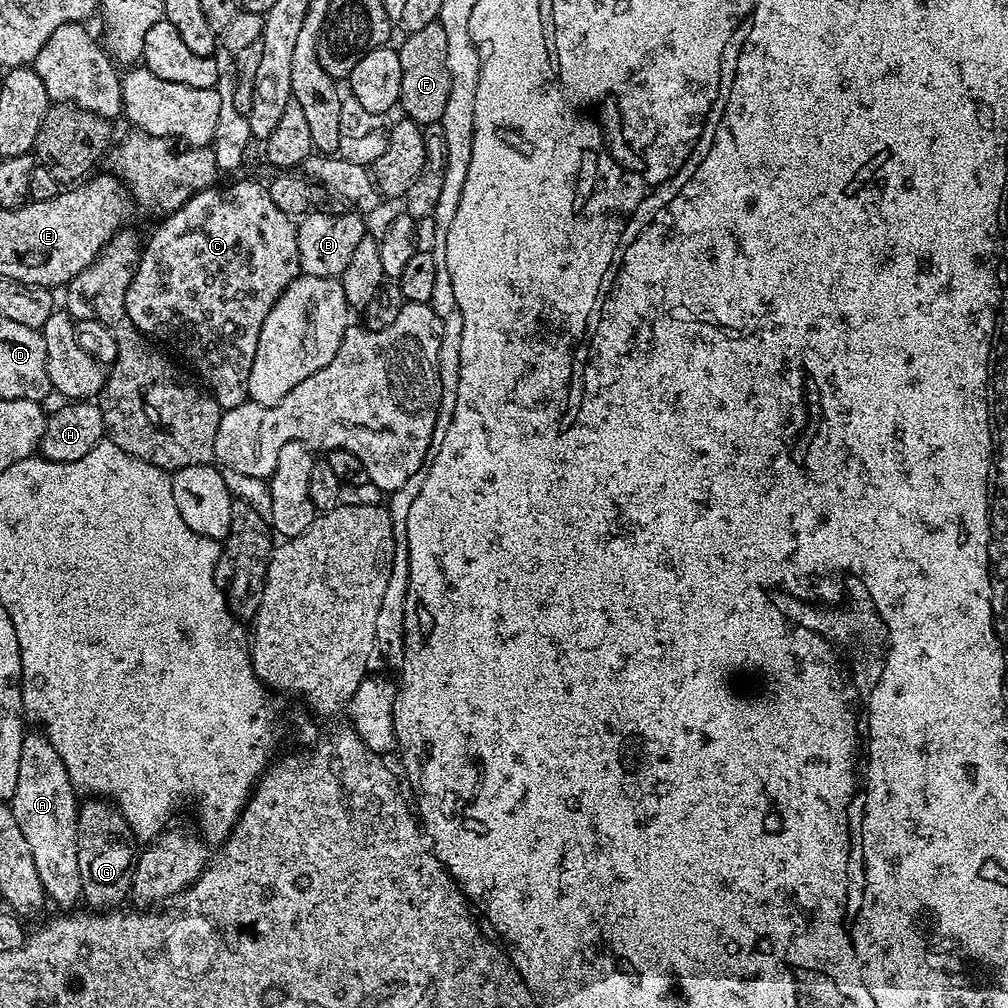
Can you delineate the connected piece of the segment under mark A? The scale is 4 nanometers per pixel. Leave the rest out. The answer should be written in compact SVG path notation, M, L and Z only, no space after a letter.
M32 731L25 735L22 742L22 758L18 758L18 786L14 786L10 807L30 846L45 893L51 903L53 900L64 907L61 909L68 910L75 900L81 899L76 829L78 793L70 782L70 774L66 774L62 758L58 758L58 750L54 750L54 746L50 746L39 731Z

